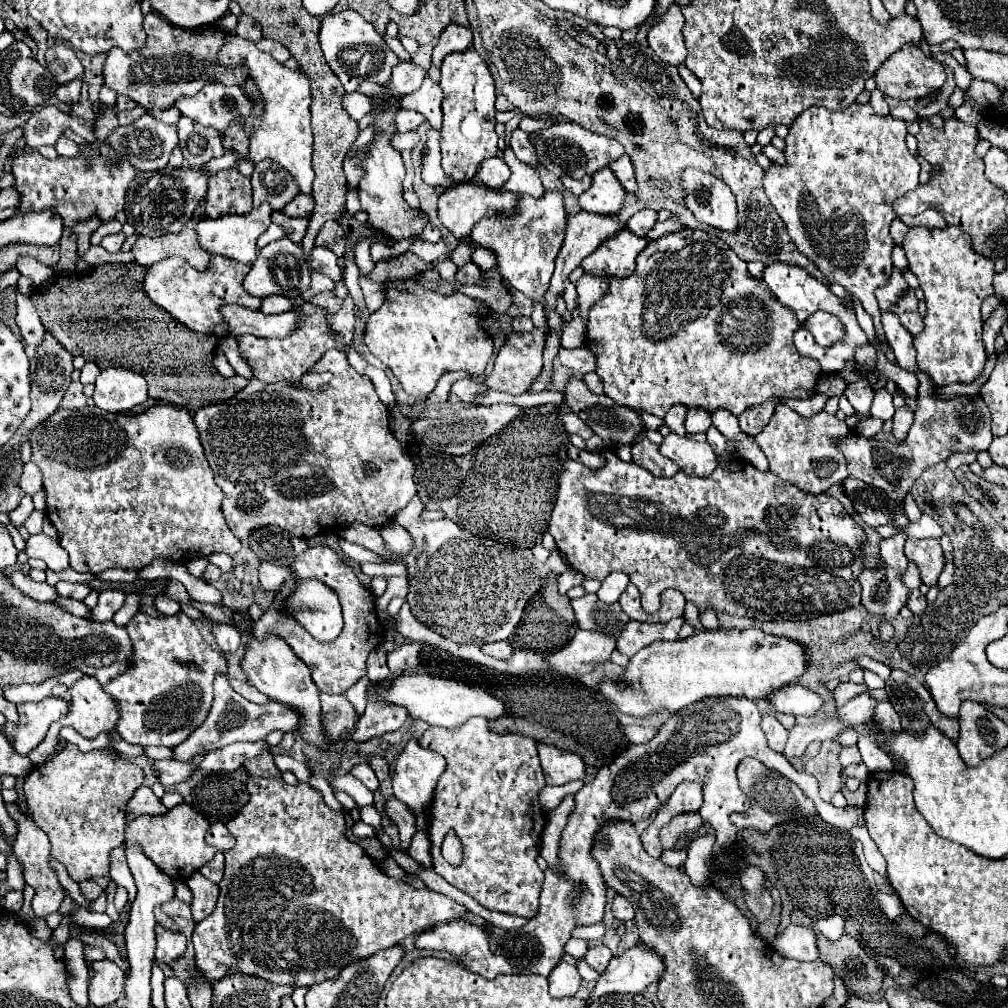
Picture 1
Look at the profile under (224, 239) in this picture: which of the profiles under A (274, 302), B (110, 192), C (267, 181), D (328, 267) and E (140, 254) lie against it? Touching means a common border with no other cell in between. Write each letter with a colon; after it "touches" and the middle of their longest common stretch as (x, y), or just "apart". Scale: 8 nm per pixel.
A: apart
B: apart
C: touches (264, 203)
D: apart
E: touches (200, 244)

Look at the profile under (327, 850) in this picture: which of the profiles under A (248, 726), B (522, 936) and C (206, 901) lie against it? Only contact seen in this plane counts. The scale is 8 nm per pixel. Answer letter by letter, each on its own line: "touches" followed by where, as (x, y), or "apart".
A: apart
B: touches (439, 924)
C: touches (214, 907)

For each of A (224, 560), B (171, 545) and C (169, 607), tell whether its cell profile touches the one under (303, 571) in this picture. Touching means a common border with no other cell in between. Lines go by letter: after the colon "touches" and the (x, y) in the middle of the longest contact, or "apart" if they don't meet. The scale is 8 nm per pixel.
A: apart
B: apart
C: apart

